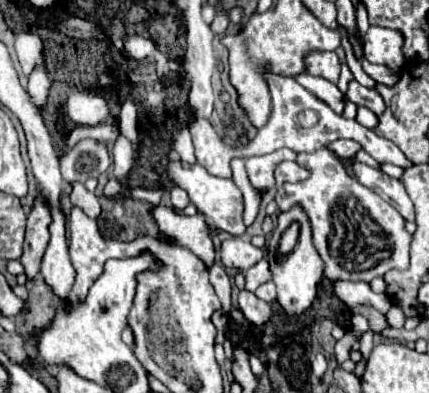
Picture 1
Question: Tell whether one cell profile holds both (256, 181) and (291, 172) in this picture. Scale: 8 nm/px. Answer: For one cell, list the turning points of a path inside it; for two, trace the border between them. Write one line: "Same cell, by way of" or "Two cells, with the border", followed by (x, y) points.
Two cells, with the border (276, 186), (276, 181), (274, 178), (275, 167), (279, 163), (281, 163), (281, 161), (295, 160)

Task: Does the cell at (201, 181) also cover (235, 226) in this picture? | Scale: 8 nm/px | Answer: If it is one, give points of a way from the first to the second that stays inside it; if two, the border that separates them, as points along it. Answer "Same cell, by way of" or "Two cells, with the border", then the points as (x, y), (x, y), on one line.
Same cell, by way of (222, 201)

